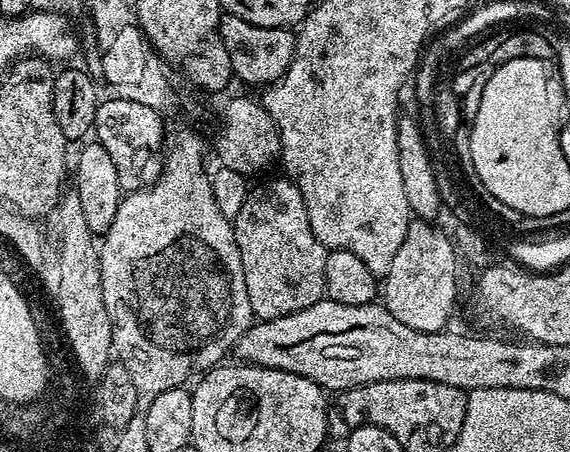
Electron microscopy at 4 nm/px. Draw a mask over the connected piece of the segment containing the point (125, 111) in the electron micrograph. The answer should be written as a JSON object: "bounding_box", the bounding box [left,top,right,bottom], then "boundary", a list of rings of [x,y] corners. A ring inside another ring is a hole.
{"bounding_box":[93,98,168,193],"boundary":[[[119,98],[112,100],[103,99],[96,110],[94,119],[93,135],[97,143],[108,150],[112,157],[112,162],[116,165],[116,178],[120,178],[120,186],[123,193],[141,192],[143,188],[151,188],[157,180],[162,179],[164,171],[164,153],[168,148],[168,136],[166,140],[166,128],[162,125],[163,117],[154,109],[141,105],[138,102],[132,102]]]}

